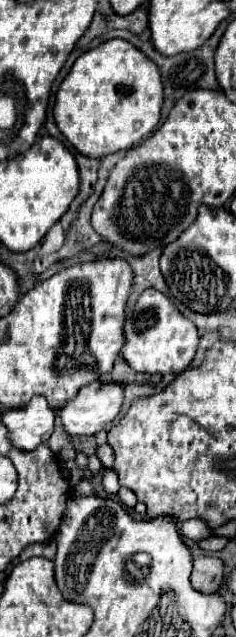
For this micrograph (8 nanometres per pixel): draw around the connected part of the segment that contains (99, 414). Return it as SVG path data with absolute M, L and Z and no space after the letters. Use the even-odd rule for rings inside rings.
M98 380L80 388L78 396L70 400L60 418L70 436L96 434L106 430L120 414L124 402L124 386L118 382L100 384Z

